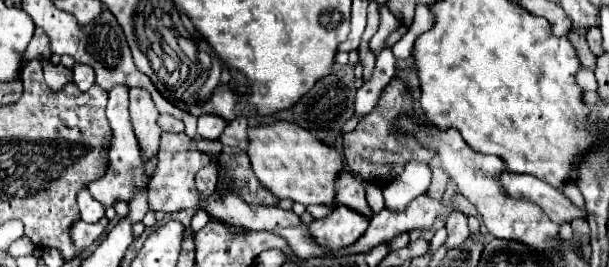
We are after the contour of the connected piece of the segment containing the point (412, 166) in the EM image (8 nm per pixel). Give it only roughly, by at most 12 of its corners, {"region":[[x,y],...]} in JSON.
{"region":[[408,160],[384,188],[386,208],[406,206],[430,186],[430,166]]}

